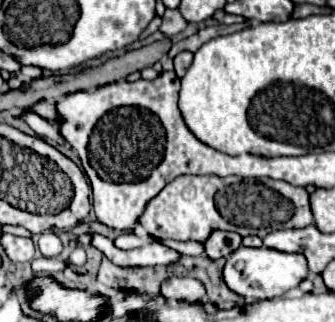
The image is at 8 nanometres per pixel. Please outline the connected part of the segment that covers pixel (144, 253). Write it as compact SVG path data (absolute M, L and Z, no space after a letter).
M96 233L92 234L90 244L98 248L116 266L158 266L158 264L168 266L168 264L176 264L176 260L180 260L182 256L180 252L158 242L150 242L134 250L118 250L112 244L112 240Z

